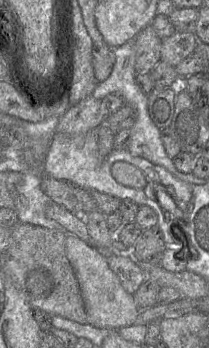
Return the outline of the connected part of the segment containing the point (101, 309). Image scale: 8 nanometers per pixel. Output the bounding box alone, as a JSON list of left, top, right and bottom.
[66,234,140,331]

